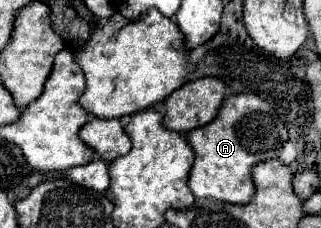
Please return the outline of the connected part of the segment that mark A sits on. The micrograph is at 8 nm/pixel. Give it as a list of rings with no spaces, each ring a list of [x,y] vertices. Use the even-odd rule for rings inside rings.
[[[235,94],[223,100],[223,108],[211,124],[187,132],[187,140],[195,150],[195,162],[189,174],[189,188],[195,198],[247,204],[255,196],[255,184],[251,178],[253,166],[279,158],[279,152],[287,142],[287,130],[263,98],[255,94]]]

